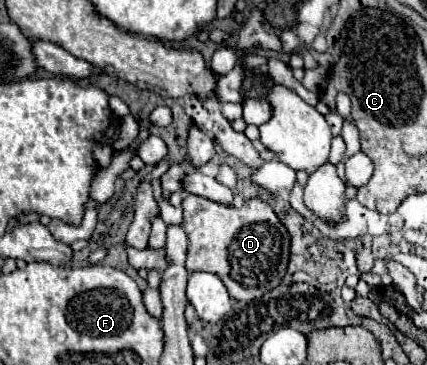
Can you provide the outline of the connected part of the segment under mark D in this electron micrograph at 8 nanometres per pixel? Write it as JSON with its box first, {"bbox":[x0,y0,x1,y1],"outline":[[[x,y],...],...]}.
{"bbox":[183,197,291,301],"outline":[[[185,197],[183,227],[189,237],[185,259],[189,273],[209,271],[219,275],[229,295],[237,301],[255,301],[263,297],[263,293],[275,289],[275,285],[281,285],[289,265],[291,235],[273,207],[263,199],[253,197],[237,209],[207,201],[205,197]]]}

